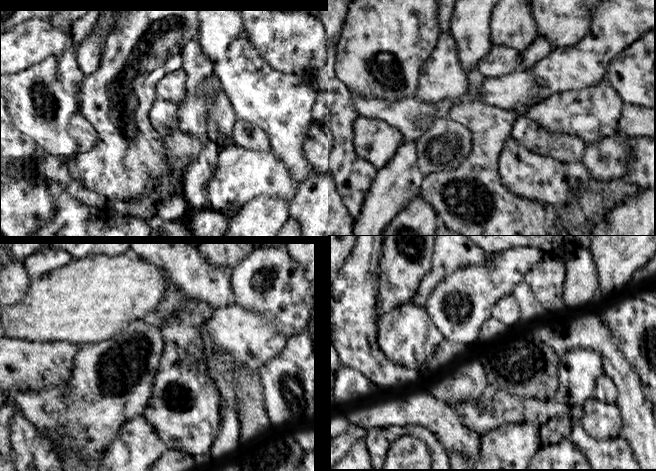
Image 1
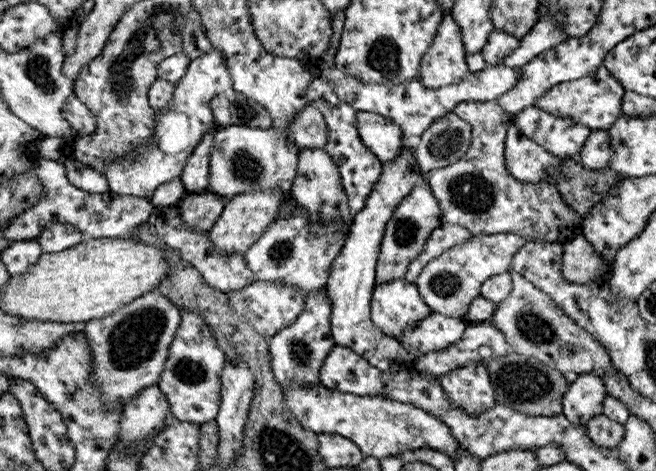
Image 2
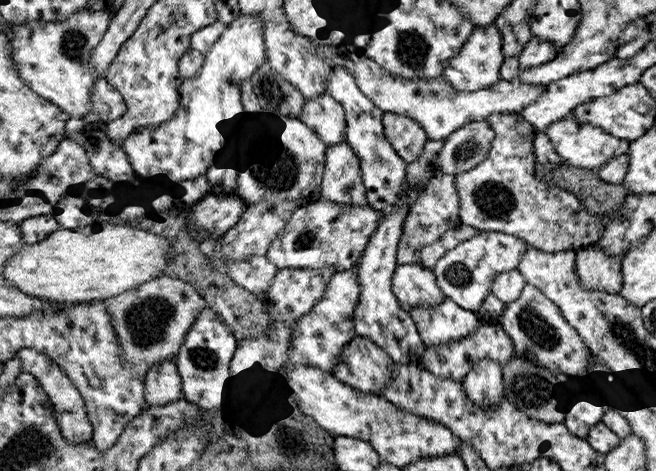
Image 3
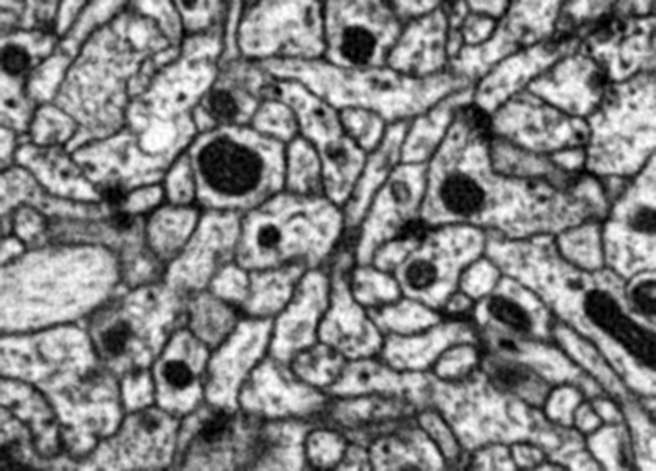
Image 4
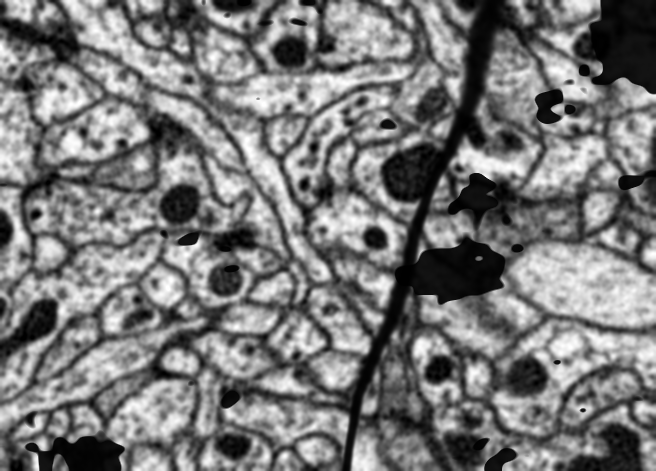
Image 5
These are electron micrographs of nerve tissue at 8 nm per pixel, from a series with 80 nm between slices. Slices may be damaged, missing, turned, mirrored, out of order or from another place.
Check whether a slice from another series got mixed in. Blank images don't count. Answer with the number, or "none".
none

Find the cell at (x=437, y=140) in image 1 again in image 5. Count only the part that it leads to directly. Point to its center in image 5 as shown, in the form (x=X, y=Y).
(x=186, y=115)

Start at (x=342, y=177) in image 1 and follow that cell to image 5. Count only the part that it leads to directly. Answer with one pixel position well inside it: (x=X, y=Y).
(x=304, y=163)

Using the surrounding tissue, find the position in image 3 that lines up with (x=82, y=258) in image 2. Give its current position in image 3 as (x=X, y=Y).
(x=96, y=239)

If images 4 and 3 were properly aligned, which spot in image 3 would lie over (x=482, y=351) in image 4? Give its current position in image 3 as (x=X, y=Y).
(x=510, y=362)

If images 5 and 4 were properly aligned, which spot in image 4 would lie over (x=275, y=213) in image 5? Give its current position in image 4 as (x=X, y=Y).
(x=373, y=205)

